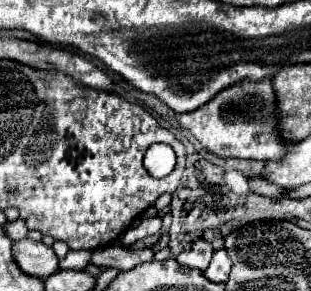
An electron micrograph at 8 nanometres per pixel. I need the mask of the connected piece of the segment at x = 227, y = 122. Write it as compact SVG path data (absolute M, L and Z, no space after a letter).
M270 79L258 83L240 81L224 91L220 91L206 105L176 115L178 123L188 129L208 153L218 157L238 157L238 159L262 159L278 161L290 149L276 133L276 93Z

